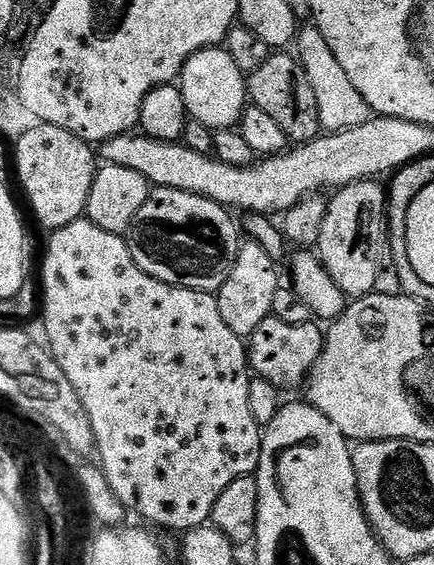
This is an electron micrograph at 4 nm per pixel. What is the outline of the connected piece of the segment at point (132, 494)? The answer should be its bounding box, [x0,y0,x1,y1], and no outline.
[43,217,263,533]

